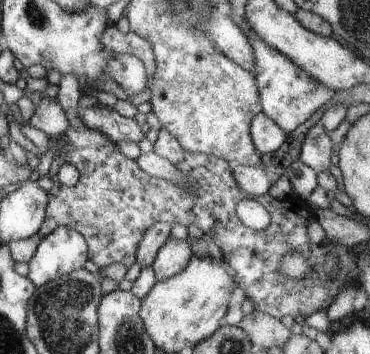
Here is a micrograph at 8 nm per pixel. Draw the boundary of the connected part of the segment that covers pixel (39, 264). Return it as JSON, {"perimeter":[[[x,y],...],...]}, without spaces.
{"perimeter":[[[58,227],[40,241],[35,255],[27,262],[27,277],[35,287],[41,287],[72,271],[84,269],[87,256],[83,236],[74,229]]]}

